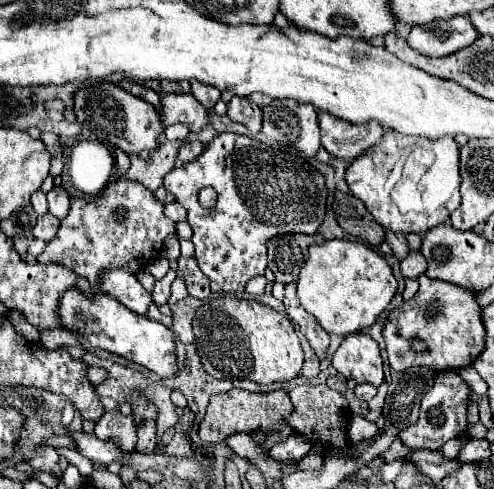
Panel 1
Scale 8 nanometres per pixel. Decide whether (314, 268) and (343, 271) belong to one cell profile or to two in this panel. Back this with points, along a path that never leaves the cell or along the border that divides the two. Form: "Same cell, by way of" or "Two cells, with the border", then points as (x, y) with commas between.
Same cell, by way of (328, 269)

